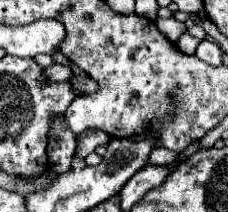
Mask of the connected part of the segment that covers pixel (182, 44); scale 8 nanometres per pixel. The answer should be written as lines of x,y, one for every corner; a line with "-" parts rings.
184,32
184,34
178,38
178,42
176,42
176,46
178,46
182,52
186,52
186,54
194,54
196,48
198,48
198,44
200,44
200,40
194,38
194,36
190,36
188,32

